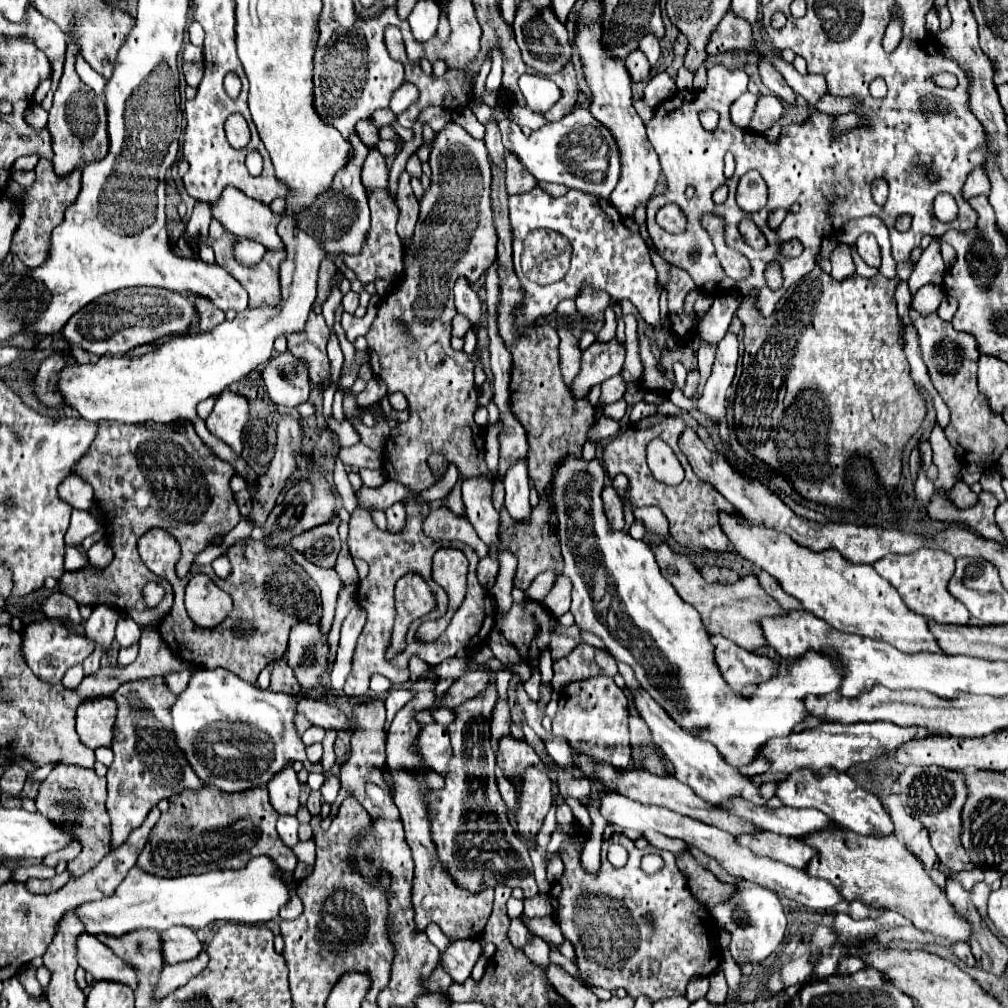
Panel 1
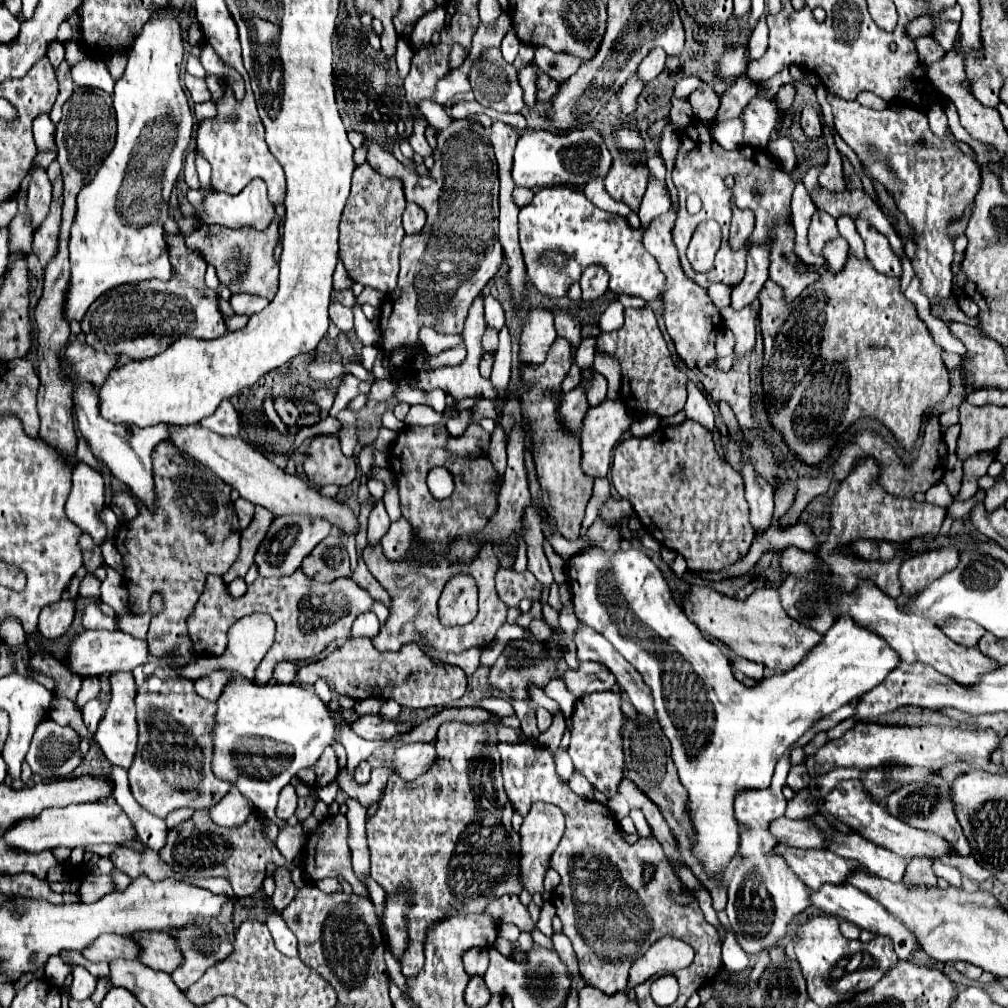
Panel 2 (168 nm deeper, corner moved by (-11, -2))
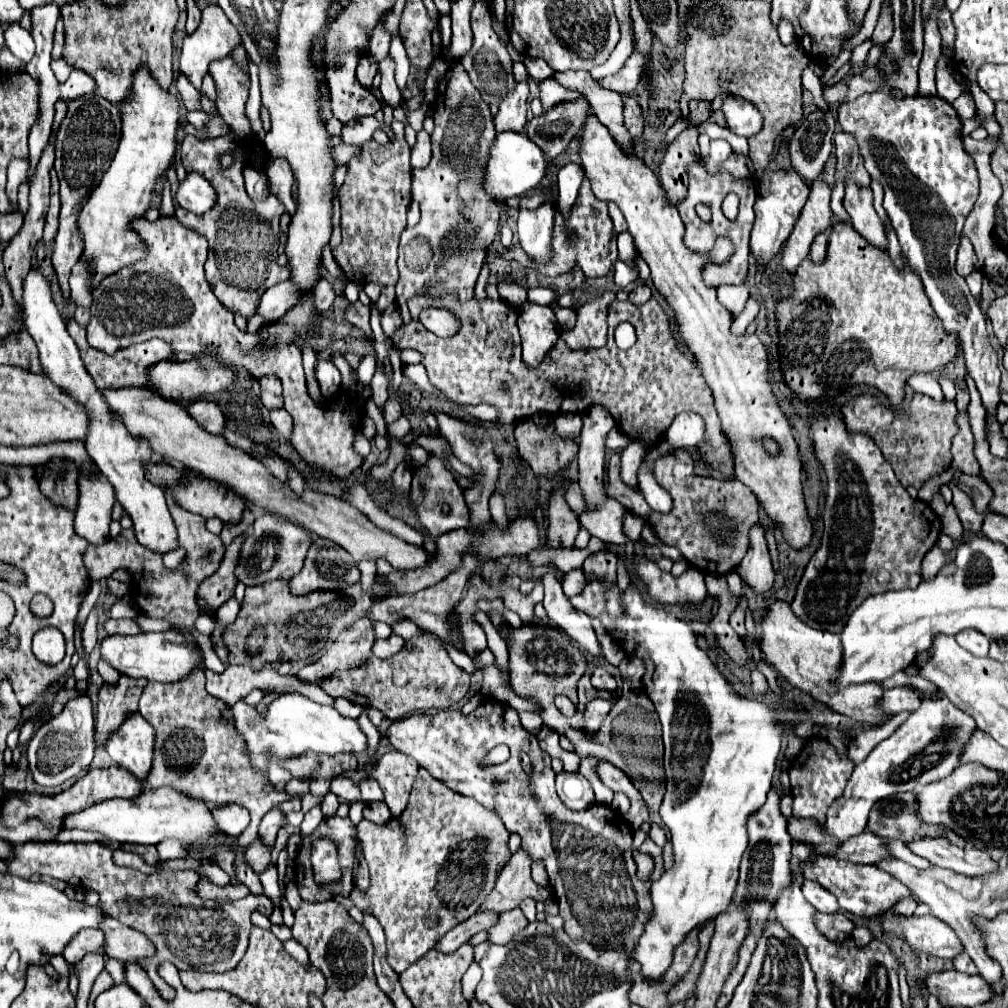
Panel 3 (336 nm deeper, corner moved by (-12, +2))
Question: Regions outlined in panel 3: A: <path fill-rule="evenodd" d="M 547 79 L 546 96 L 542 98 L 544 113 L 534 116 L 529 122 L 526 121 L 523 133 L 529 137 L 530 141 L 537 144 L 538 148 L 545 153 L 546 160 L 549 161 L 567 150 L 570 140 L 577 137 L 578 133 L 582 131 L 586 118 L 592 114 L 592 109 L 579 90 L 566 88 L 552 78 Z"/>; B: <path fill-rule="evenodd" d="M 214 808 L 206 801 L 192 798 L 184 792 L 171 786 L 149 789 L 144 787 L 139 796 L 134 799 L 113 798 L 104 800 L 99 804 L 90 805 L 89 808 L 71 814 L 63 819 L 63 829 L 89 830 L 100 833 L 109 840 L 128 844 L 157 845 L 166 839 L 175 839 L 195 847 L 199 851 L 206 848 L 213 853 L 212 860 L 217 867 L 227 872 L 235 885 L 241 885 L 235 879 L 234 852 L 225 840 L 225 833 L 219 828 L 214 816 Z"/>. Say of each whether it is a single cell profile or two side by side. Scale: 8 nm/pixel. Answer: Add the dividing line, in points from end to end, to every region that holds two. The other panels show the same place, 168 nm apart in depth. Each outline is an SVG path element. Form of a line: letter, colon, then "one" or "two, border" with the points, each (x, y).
A: two, border (583, 97), (571, 101), (561, 101), (544, 113)
B: one

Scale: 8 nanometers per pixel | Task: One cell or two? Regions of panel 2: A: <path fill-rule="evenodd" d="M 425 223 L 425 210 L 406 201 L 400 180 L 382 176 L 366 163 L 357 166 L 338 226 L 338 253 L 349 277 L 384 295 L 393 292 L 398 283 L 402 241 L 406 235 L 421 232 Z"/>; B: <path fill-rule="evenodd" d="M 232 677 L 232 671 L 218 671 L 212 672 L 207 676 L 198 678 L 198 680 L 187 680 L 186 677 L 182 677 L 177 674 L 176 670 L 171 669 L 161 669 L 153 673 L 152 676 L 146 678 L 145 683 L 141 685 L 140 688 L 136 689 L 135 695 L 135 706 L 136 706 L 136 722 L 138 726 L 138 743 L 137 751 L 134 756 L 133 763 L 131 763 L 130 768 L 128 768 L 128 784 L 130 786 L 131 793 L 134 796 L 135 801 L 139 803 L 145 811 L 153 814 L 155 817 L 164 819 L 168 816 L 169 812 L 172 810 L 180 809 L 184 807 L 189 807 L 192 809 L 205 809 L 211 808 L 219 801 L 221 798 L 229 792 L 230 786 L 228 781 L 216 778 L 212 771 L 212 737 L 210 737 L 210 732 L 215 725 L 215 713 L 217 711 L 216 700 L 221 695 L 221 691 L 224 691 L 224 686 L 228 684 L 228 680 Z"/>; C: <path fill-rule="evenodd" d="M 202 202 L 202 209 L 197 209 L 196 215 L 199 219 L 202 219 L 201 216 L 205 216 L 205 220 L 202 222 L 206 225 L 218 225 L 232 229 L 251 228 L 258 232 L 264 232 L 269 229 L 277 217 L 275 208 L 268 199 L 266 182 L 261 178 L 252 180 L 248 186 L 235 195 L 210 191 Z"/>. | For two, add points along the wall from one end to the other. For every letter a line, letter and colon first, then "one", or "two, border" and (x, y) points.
A: two, border (407, 202), (401, 214), (402, 228), (406, 234)
B: two, border (194, 681), (193, 688), (200, 695), (215, 703)
C: one

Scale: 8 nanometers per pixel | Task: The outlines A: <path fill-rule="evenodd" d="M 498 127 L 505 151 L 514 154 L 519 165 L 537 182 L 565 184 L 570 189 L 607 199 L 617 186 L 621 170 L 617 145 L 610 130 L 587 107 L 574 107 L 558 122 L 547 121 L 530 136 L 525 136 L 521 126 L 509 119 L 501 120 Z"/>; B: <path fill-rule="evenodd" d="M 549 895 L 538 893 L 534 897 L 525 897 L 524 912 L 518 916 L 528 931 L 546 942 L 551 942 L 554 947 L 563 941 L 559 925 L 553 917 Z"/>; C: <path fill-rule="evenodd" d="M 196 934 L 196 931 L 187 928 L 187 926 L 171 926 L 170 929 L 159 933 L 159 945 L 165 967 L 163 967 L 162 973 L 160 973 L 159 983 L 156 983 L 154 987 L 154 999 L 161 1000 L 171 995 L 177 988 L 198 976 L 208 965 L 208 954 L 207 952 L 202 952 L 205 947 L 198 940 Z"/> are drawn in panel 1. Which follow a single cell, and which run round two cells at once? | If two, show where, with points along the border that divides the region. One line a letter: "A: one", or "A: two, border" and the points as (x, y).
A: one
B: two, border (522, 913), (528, 917), (551, 916)
C: two, border (201, 952), (186, 961), (165, 965)

